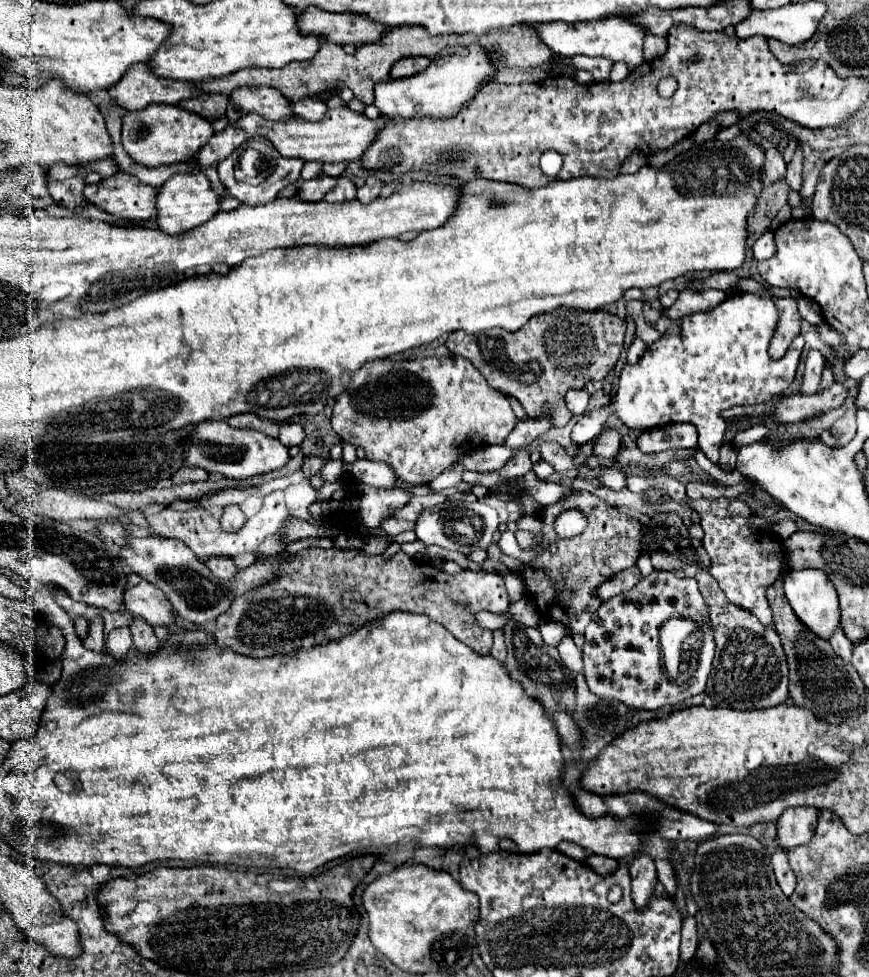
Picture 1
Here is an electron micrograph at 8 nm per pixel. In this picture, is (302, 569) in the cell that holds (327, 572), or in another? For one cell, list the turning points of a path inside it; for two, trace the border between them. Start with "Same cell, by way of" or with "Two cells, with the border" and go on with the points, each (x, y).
Same cell, by way of (309, 561)

